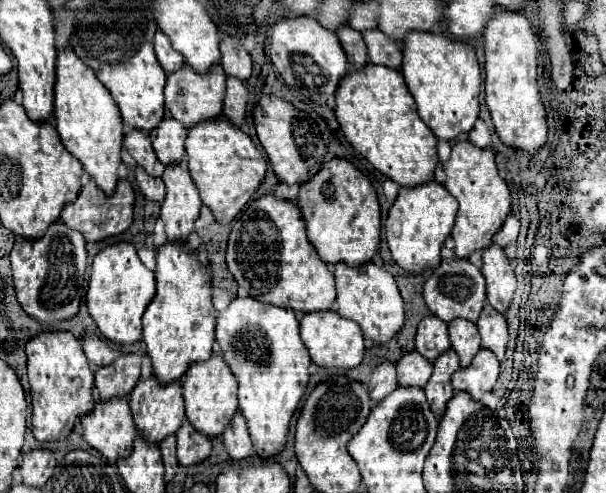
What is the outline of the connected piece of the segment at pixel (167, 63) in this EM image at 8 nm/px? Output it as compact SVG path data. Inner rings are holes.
M161 29L155 33L155 55L157 55L161 67L163 67L167 73L169 73L171 69L179 69L179 67L185 63L185 59L181 57L181 53L177 53L177 51L171 47L169 37L165 37L165 33L163 33Z

